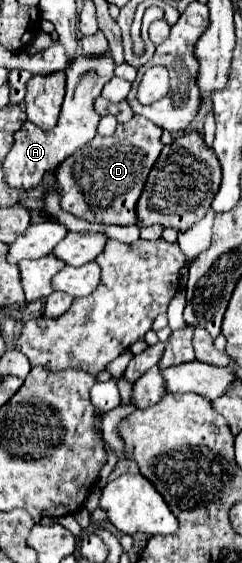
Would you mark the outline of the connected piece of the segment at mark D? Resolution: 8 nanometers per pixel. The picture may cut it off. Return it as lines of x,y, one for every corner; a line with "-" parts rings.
133,116
129,122
119,124
113,136
97,134
55,170
61,208
87,222
119,226
137,224
135,204
143,192
147,174
163,148
161,134
163,130
143,116

